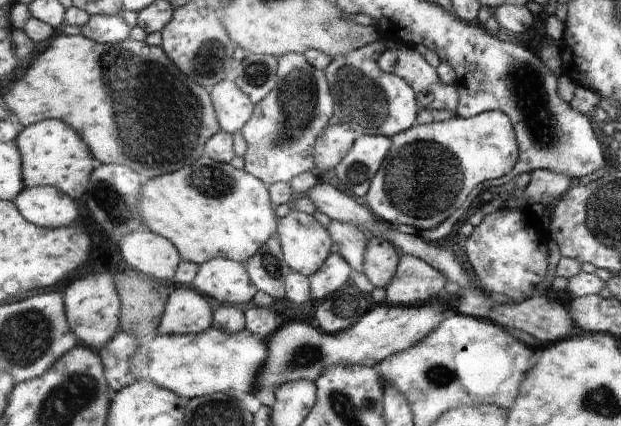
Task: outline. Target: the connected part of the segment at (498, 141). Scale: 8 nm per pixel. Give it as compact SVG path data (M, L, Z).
M495 110L481 112L480 114L474 115L470 118L464 118L457 115L444 121L437 121L422 125L416 124L415 127L410 127L409 130L404 131L401 134L394 135L392 139L394 142L391 143L391 147L389 147L389 153L385 156L381 169L377 174L375 174L373 181L370 183L369 193L365 195L365 206L374 213L377 219L391 227L396 227L398 225L411 225L411 227L415 227L418 232L430 230L441 225L442 222L445 222L451 214L454 214L455 211L463 205L463 201L469 197L471 190L473 190L474 187L477 187L479 184L486 184L490 180L501 178L502 175L511 172L521 157L518 139L515 135L514 126L510 121L510 117L505 115L502 111Z

